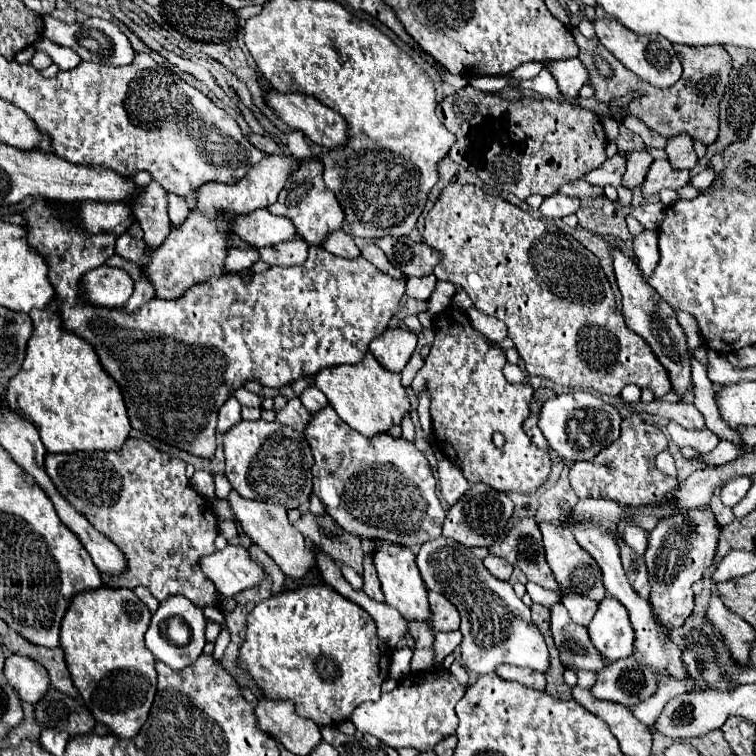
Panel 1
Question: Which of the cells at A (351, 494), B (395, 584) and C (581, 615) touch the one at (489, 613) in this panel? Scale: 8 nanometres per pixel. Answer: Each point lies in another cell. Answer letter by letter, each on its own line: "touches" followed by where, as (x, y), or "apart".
A: touches (428, 541)
B: touches (419, 571)
C: apart

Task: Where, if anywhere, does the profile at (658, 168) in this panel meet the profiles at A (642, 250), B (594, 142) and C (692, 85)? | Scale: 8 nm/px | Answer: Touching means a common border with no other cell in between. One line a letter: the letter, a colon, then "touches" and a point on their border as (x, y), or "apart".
A: apart
B: apart
C: apart

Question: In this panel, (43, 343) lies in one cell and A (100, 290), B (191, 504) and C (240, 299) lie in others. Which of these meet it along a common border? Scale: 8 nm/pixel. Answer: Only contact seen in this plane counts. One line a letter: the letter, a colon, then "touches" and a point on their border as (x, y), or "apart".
A: apart
B: touches (89, 451)
C: touches (100, 365)

